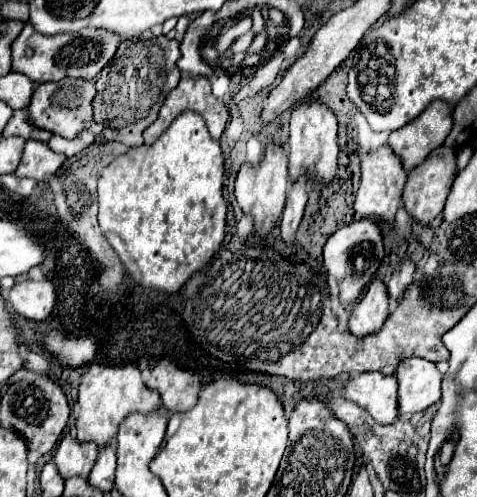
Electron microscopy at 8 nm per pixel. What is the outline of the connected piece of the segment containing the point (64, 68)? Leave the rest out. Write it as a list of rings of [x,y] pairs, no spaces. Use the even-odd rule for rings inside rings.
[[[24,23],[20,37],[12,45],[12,71],[24,73],[30,77],[32,83],[46,83],[46,81],[60,81],[64,77],[74,79],[96,79],[102,67],[106,67],[120,45],[120,35],[114,31],[100,31],[100,29],[84,29],[74,33],[60,33],[60,35],[40,35],[32,23]],[[26,47],[34,49],[32,57],[26,57]]]

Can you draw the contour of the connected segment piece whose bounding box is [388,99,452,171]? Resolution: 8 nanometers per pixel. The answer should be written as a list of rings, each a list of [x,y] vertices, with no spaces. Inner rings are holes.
[[[430,103],[424,115],[418,115],[408,127],[394,131],[388,139],[394,153],[402,159],[406,171],[420,165],[434,147],[440,147],[452,131],[452,107],[448,103]]]

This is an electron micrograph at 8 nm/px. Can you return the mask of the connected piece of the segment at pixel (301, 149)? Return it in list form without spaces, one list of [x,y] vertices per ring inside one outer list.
[[[320,101],[300,103],[290,117],[290,153],[288,153],[288,171],[296,179],[300,173],[316,175],[322,185],[328,185],[338,169],[338,143],[336,143],[336,115],[334,111]]]

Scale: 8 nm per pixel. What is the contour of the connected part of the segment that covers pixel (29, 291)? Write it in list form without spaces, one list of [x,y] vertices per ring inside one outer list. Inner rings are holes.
[[[48,279],[44,281],[18,281],[10,291],[10,305],[12,309],[32,321],[46,321],[52,313],[56,295],[54,287]]]

